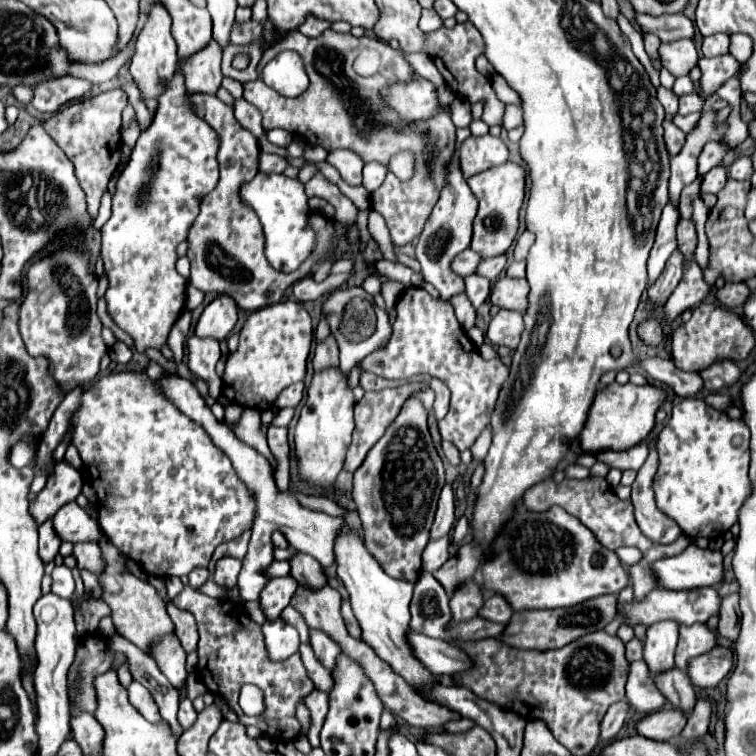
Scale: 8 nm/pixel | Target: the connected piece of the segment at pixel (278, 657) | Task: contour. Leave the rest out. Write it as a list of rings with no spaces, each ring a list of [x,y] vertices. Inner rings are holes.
[[[275,620],[273,624],[265,622],[263,636],[265,636],[265,648],[269,652],[271,662],[287,660],[291,654],[299,650],[297,630],[291,624],[285,624],[283,620]]]

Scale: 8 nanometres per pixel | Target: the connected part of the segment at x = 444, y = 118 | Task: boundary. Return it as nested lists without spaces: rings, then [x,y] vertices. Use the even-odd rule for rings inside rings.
[[[325,30],[319,38],[307,38],[300,32],[287,32],[287,38],[281,44],[275,44],[263,53],[261,65],[287,48],[301,54],[305,70],[311,78],[309,88],[297,98],[287,98],[268,87],[263,80],[255,80],[243,84],[243,98],[259,108],[265,130],[285,128],[297,136],[303,136],[307,144],[323,146],[327,152],[347,148],[359,154],[363,162],[379,162],[383,166],[389,166],[389,160],[403,150],[413,152],[413,176],[401,182],[393,172],[387,172],[389,188],[379,188],[371,194],[371,206],[385,218],[393,244],[405,246],[413,242],[421,234],[421,228],[429,212],[437,204],[441,190],[447,186],[447,168],[455,156],[455,126],[451,122],[449,110],[437,108],[435,116],[423,120],[421,124],[411,122],[409,126],[407,122],[399,120],[399,114],[381,100],[381,90],[395,82],[411,82],[417,78],[417,72],[399,50],[393,50],[379,38],[355,38],[353,34],[339,34],[335,30]],[[361,50],[375,50],[381,56],[377,72],[367,78],[359,76],[353,68],[355,58],[361,54]],[[357,114],[359,132],[353,126],[353,116]]]

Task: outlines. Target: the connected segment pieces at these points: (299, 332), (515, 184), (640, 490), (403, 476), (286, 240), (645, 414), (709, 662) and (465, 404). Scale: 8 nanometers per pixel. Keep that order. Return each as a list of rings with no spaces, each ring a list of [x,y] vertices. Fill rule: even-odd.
[[[279,302],[273,306],[265,306],[261,310],[255,310],[249,314],[245,320],[241,334],[239,334],[239,348],[235,354],[231,354],[225,362],[225,376],[223,376],[223,396],[229,398],[231,404],[247,406],[247,408],[257,408],[265,410],[271,408],[273,400],[277,398],[277,392],[283,388],[301,382],[307,372],[307,356],[311,352],[311,342],[313,342],[313,324],[311,316],[299,302]]]
[[[505,162],[501,166],[489,168],[467,180],[471,192],[479,200],[479,212],[473,222],[473,242],[471,248],[481,252],[481,256],[499,256],[509,250],[519,230],[519,210],[525,200],[525,168],[515,162]]]
[[[655,439],[648,443],[649,454],[644,465],[637,472],[637,480],[633,482],[631,502],[635,506],[635,520],[641,532],[655,544],[671,544],[679,534],[675,520],[665,516],[653,498],[652,481],[658,468],[658,454]]]
[[[407,400],[395,422],[389,426],[389,432],[385,432],[385,436],[371,448],[369,456],[353,476],[353,500],[357,504],[357,512],[363,522],[365,546],[389,576],[413,584],[419,580],[421,552],[429,542],[429,530],[435,518],[437,500],[443,486],[445,486],[443,462],[427,430],[427,410],[423,410],[421,402]]]
[[[259,172],[251,182],[245,182],[241,186],[239,194],[243,204],[251,206],[263,224],[263,230],[267,236],[265,254],[269,264],[275,270],[283,270],[283,272],[293,272],[295,268],[299,268],[315,246],[315,232],[307,224],[307,216],[311,210],[307,204],[303,184],[299,180],[287,178],[285,174]]]
[[[609,384],[601,388],[595,396],[595,402],[589,410],[589,418],[585,422],[583,432],[579,434],[579,442],[573,444],[573,450],[597,454],[605,450],[629,450],[643,440],[649,438],[651,430],[655,428],[655,414],[667,400],[667,392],[659,386],[645,384],[645,386],[635,386],[635,384]]]
[[[715,646],[707,654],[701,654],[689,662],[689,678],[693,686],[715,688],[729,672],[733,664],[733,652],[729,646]]]
[[[407,288],[395,306],[395,324],[389,346],[371,352],[359,362],[363,372],[373,372],[387,380],[407,380],[417,374],[429,374],[451,390],[451,406],[443,420],[439,420],[439,434],[443,440],[453,442],[459,450],[467,450],[483,428],[495,408],[501,384],[509,376],[509,368],[499,360],[483,360],[477,346],[469,340],[453,314],[453,306],[443,300],[433,300],[423,288]]]

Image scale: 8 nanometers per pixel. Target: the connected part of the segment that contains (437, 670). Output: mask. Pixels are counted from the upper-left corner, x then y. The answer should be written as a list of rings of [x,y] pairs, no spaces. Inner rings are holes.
[[[409,630],[407,642],[413,648],[415,658],[433,674],[453,676],[455,672],[469,668],[469,658],[459,648],[445,640],[435,640],[425,634]]]

